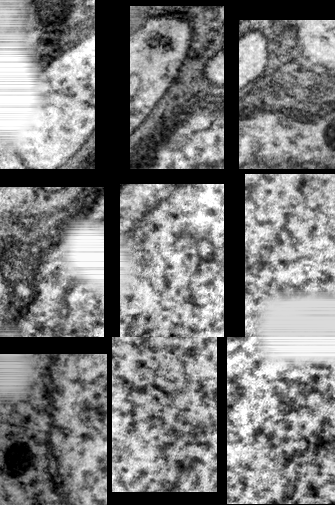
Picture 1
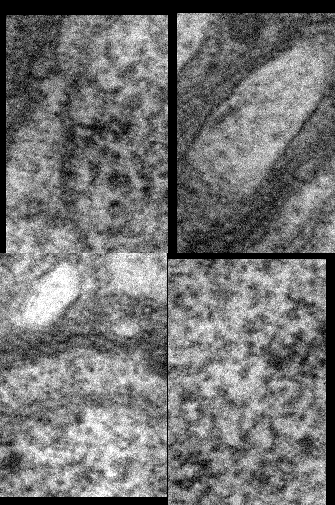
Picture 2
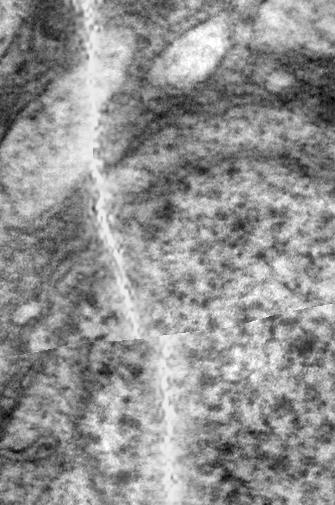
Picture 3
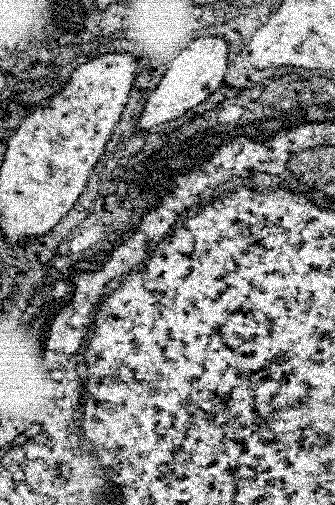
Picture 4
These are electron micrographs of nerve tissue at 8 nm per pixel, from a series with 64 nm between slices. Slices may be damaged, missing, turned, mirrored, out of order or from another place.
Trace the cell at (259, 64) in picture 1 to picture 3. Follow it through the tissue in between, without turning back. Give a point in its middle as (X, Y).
(192, 59)

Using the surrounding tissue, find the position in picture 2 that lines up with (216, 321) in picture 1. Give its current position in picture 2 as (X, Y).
(199, 312)

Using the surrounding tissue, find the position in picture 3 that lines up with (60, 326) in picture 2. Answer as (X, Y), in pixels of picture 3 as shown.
(215, 76)

